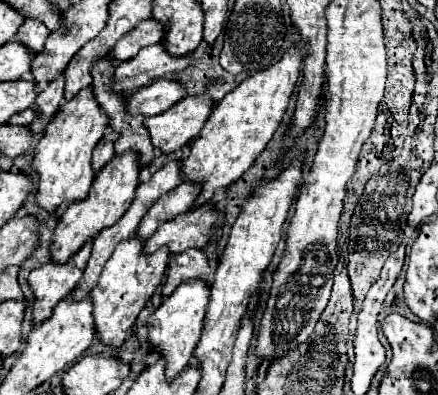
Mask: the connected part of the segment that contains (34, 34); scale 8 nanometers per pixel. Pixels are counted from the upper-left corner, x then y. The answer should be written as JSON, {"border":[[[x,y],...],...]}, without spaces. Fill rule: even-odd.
{"border":[[[26,18],[24,24],[18,28],[16,40],[22,42],[22,44],[26,44],[28,48],[32,48],[34,52],[42,52],[48,36],[50,36],[50,30],[40,20]]]}

